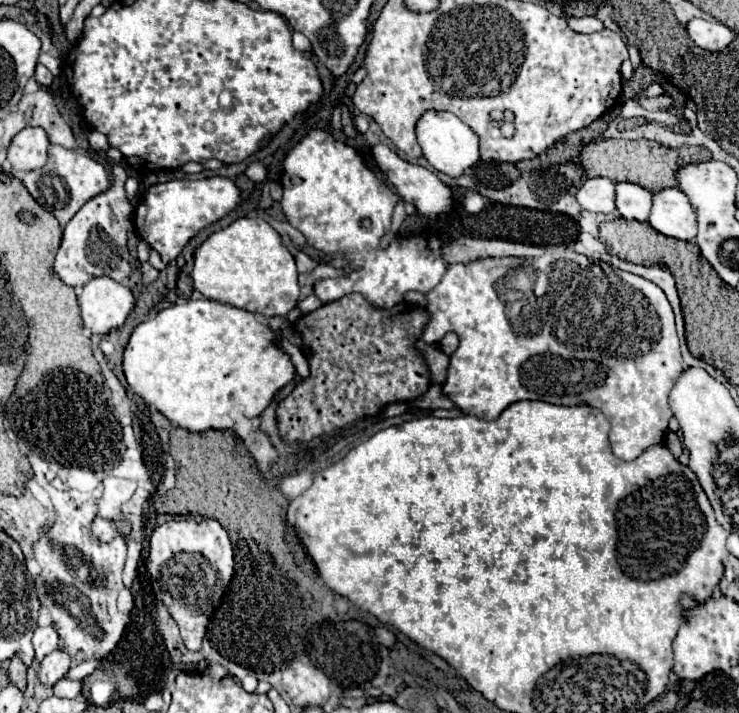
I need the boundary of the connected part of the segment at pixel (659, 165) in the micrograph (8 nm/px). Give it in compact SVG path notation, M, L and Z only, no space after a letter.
M638 139L638 141L596 141L590 143L588 147L584 147L584 151L580 153L580 163L586 169L588 177L606 177L614 183L636 183L644 189L648 189L650 193L662 191L666 187L678 187L676 181L676 171L678 167L682 167L684 163L704 163L708 161L708 149L704 147L682 147L682 149L666 149L660 147L660 143L652 143L648 139Z

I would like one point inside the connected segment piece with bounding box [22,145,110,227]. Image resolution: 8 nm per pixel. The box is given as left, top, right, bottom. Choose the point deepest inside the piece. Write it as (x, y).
(69, 179)

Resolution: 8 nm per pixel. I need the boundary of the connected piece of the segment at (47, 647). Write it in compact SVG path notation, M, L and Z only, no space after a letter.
M46 625L46 627L34 631L34 639L32 639L32 643L34 643L34 651L36 651L34 661L32 661L32 669L38 671L42 659L44 659L48 653L60 649L60 639L58 639L54 627L52 627L52 625Z

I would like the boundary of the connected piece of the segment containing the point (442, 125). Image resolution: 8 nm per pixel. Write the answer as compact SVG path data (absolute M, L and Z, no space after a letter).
M426 111L416 123L416 137L418 137L418 143L420 143L422 153L428 159L428 163L434 169L438 169L450 177L460 177L466 169L476 165L480 159L476 133L466 123L462 123L454 113Z

